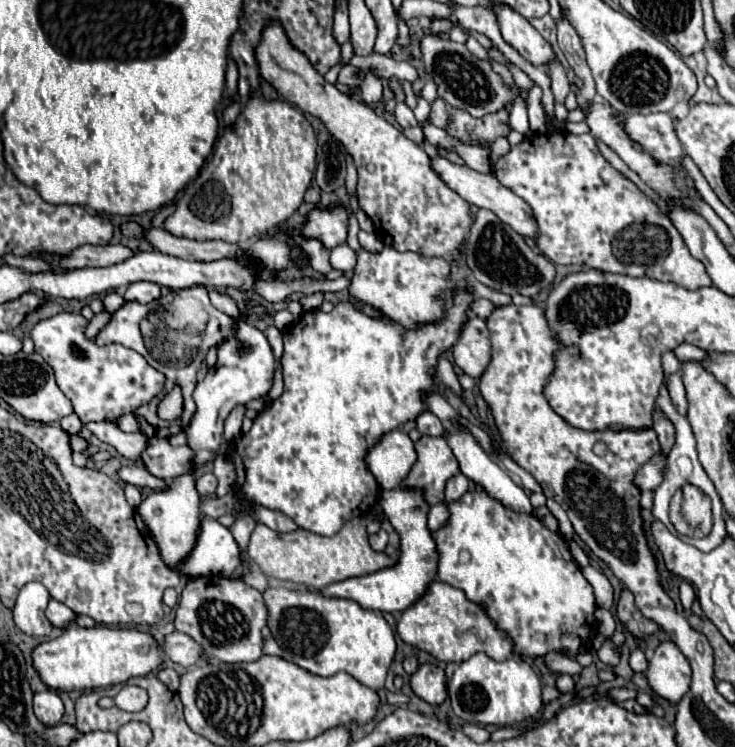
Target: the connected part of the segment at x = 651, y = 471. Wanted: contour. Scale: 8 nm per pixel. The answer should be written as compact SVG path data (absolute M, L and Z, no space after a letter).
M657 454L653 456L637 474L635 474L635 484L639 490L653 490L661 482L661 470L665 466L665 456Z

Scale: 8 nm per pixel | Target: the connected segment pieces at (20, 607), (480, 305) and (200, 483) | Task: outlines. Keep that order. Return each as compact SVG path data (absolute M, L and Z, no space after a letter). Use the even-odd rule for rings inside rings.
M29 582L21 588L13 608L13 618L21 632L29 636L49 636L53 632L53 626L45 618L49 598L51 596L41 582Z
M475 298L475 300L471 302L471 306L469 306L469 308L471 308L471 312L473 312L473 314L477 314L479 318L483 318L483 320L485 320L485 318L487 318L487 316L497 308L497 306L495 306L491 300Z
M203 474L197 480L197 492L199 496L213 496L217 490L217 478L213 474Z

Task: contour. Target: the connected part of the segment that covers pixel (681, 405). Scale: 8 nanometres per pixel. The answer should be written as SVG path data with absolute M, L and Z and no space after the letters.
M675 372L667 378L667 390L669 390L669 396L671 396L671 402L673 406L677 408L679 414L687 414L687 398L685 398L685 386L681 382L681 374Z

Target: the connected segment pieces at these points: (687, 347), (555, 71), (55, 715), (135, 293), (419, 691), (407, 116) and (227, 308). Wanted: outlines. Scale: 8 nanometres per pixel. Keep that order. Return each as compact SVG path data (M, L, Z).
M681 344L681 346L677 346L673 352L675 352L675 356L677 356L681 362L685 362L685 360L705 360L705 356L709 356L707 350L697 348L697 346L693 346L693 344Z
M553 58L553 60L549 62L549 74L551 74L551 90L553 90L555 100L563 102L565 96L571 92L571 86L569 86L565 68L563 68L563 64L559 62L559 58Z
M43 690L43 692L35 694L33 710L35 710L37 720L45 726L57 726L63 718L63 712L65 712L63 700L53 690Z
M137 282L129 284L125 290L125 300L135 300L139 304L149 304L159 298L159 286L153 282Z
M421 664L411 678L411 688L417 696L427 700L429 704L439 704L447 696L445 672L433 664Z
M399 102L399 104L397 104L395 118L397 118L397 122L399 122L403 128L411 128L411 126L417 124L417 120L415 120L415 116L413 116L413 110L411 110L405 102Z
M211 290L209 292L209 298L211 298L211 304L217 308L217 310L221 310L221 312L225 312L227 316L231 316L231 318L239 318L239 308L237 308L237 302L229 296L229 294L221 294L221 292L217 292L217 290Z

